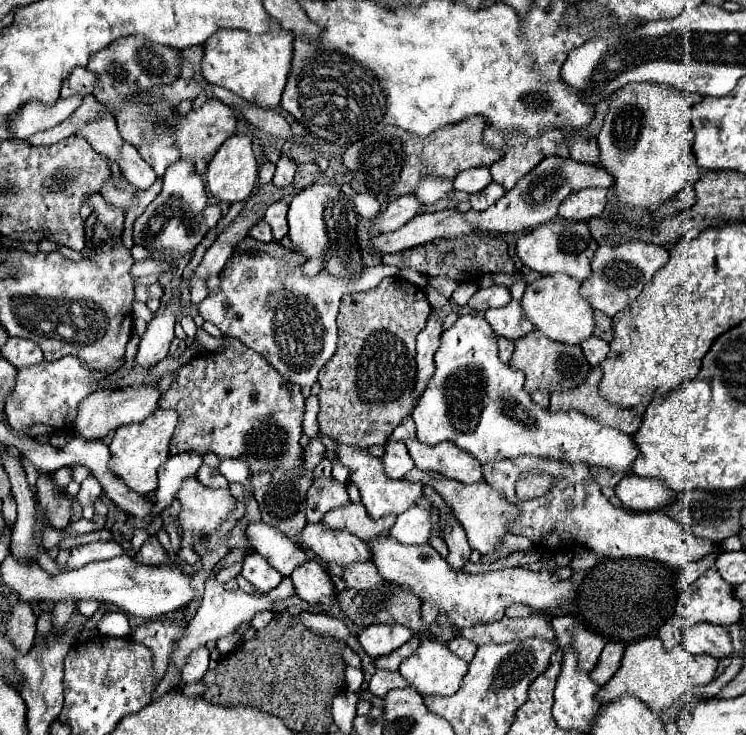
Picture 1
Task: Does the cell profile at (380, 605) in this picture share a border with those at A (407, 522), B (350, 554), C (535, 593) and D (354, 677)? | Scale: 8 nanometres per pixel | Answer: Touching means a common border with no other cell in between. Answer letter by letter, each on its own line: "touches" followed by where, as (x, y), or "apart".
A: apart
B: apart
C: touches (404, 588)
D: apart

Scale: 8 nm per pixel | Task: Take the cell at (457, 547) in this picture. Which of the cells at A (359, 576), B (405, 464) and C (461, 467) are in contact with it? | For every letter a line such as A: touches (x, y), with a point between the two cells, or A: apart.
A: apart
B: apart
C: apart

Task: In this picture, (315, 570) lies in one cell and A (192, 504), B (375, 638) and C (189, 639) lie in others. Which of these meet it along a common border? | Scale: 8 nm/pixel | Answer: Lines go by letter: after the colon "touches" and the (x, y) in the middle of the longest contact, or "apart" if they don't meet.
A: apart
B: apart
C: touches (292, 585)

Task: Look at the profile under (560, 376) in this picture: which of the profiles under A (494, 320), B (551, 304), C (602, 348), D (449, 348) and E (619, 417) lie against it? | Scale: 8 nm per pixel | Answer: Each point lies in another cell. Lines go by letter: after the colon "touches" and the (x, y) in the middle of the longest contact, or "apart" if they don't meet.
A: touches (524, 335)
B: touches (555, 340)
C: touches (584, 356)
D: touches (524, 377)
E: touches (585, 379)

